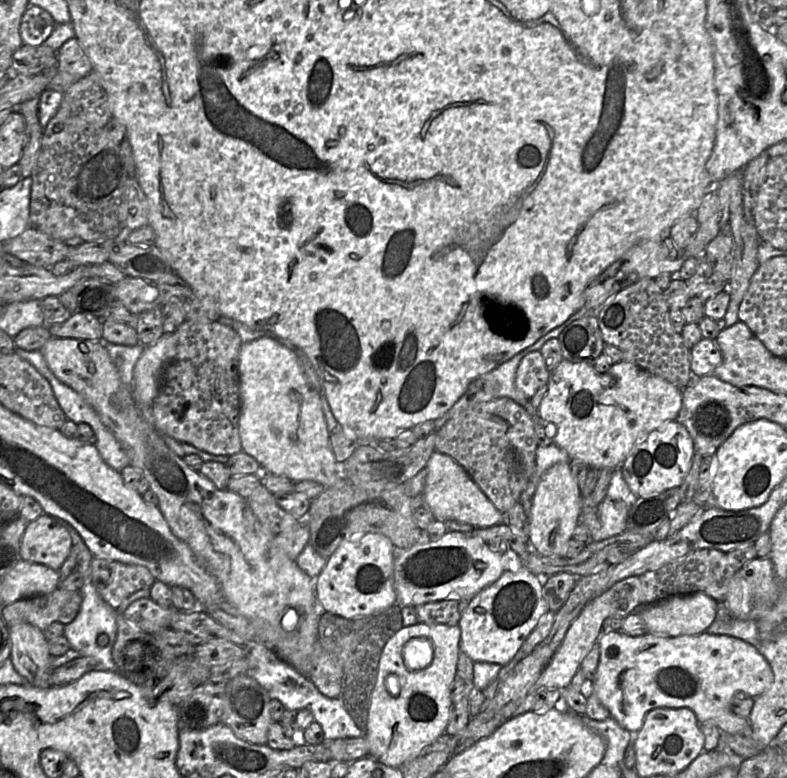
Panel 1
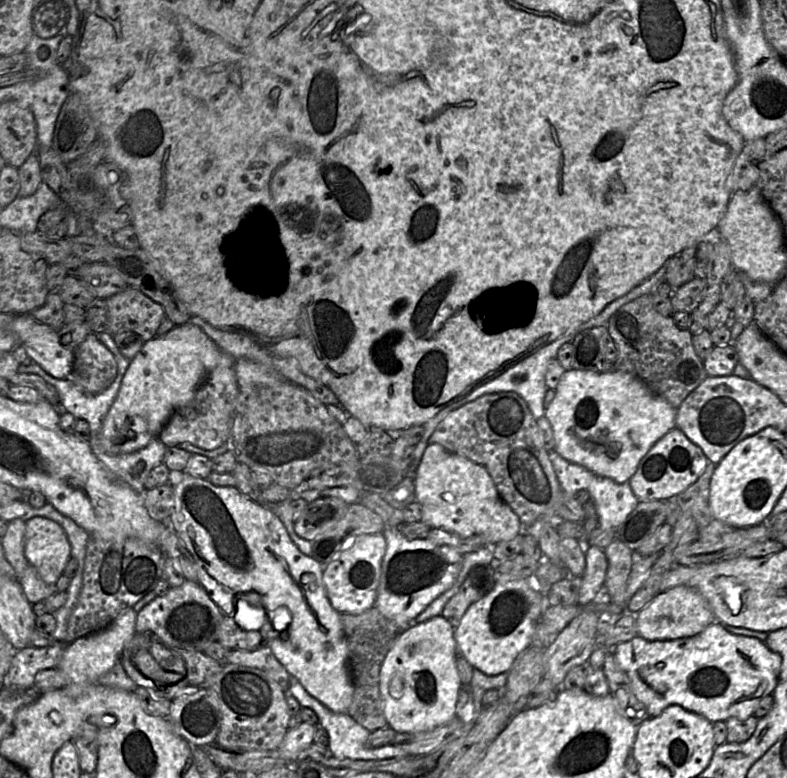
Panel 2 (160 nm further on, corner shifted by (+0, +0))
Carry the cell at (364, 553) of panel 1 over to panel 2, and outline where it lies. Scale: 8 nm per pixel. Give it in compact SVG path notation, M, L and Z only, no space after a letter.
M382 532L364 534L355 537L350 544L341 550L327 565L324 565L322 579L326 588L327 597L332 607L340 614L360 614L375 605L377 589L381 577L381 566L386 552L387 542Z

